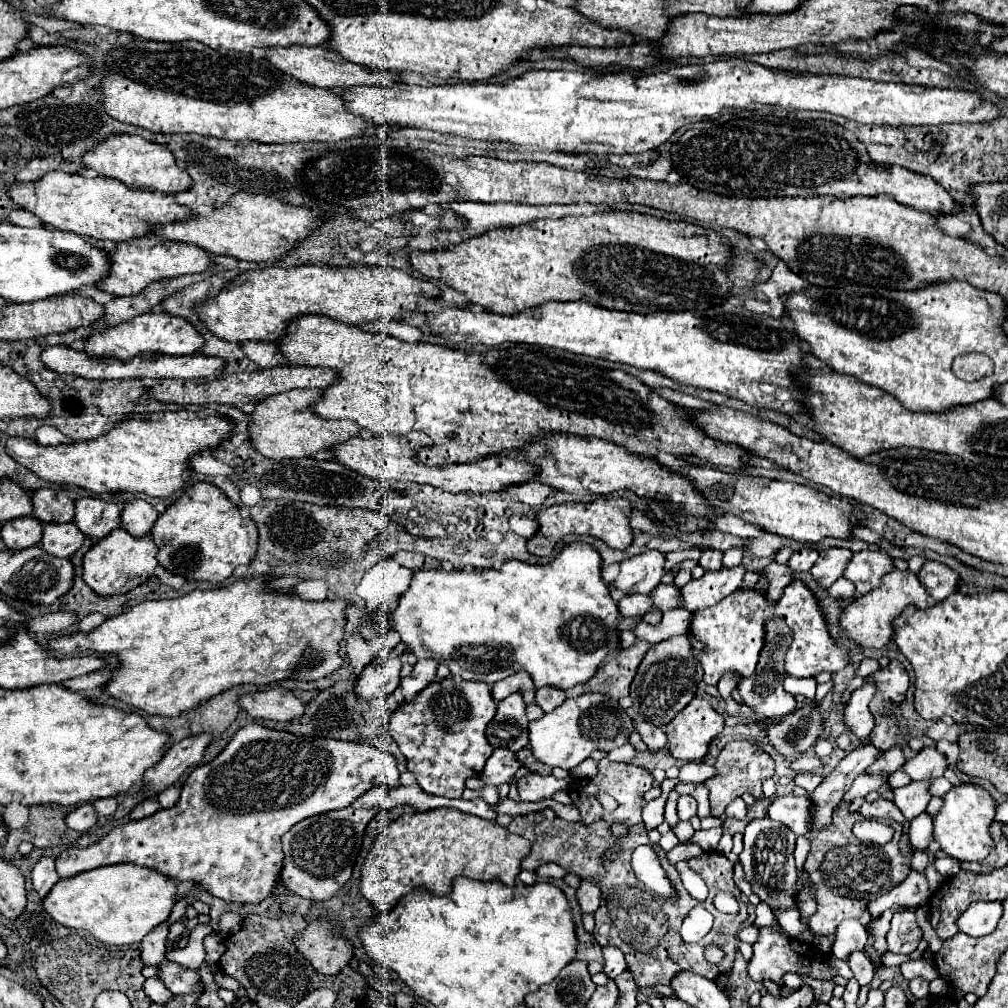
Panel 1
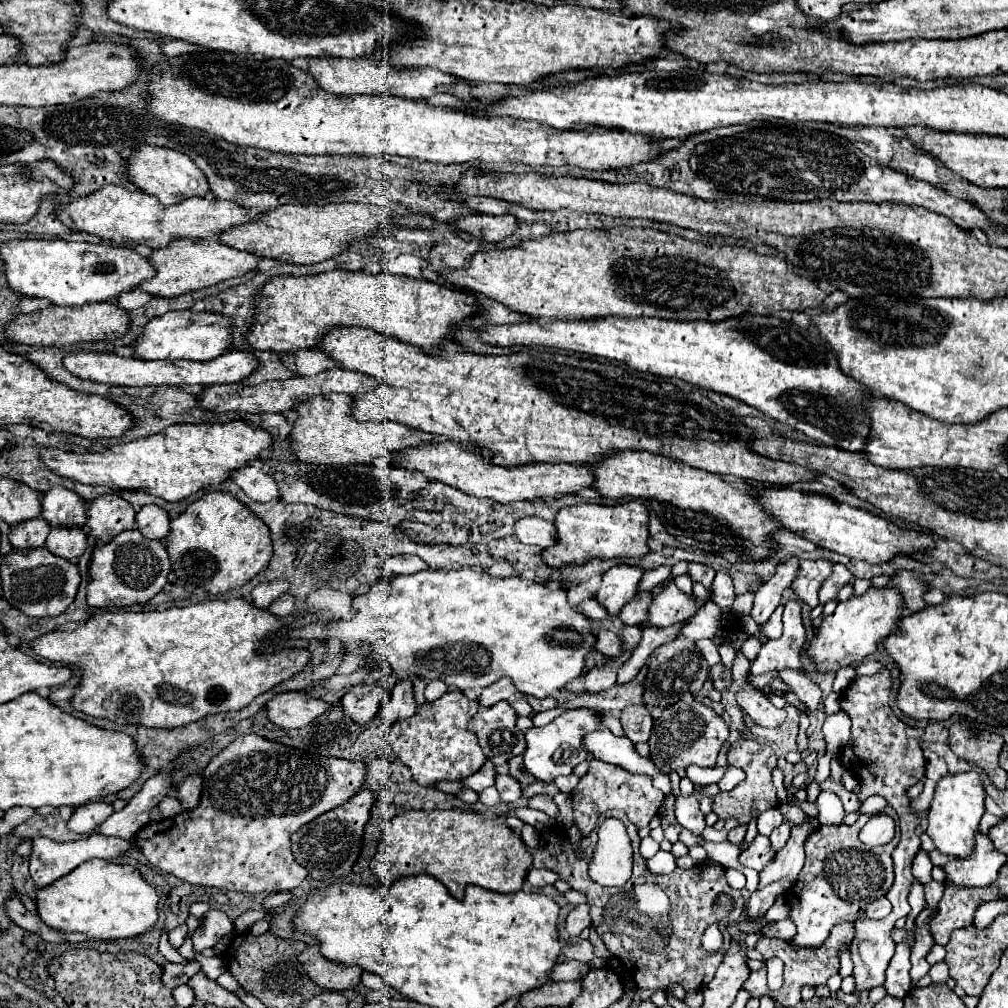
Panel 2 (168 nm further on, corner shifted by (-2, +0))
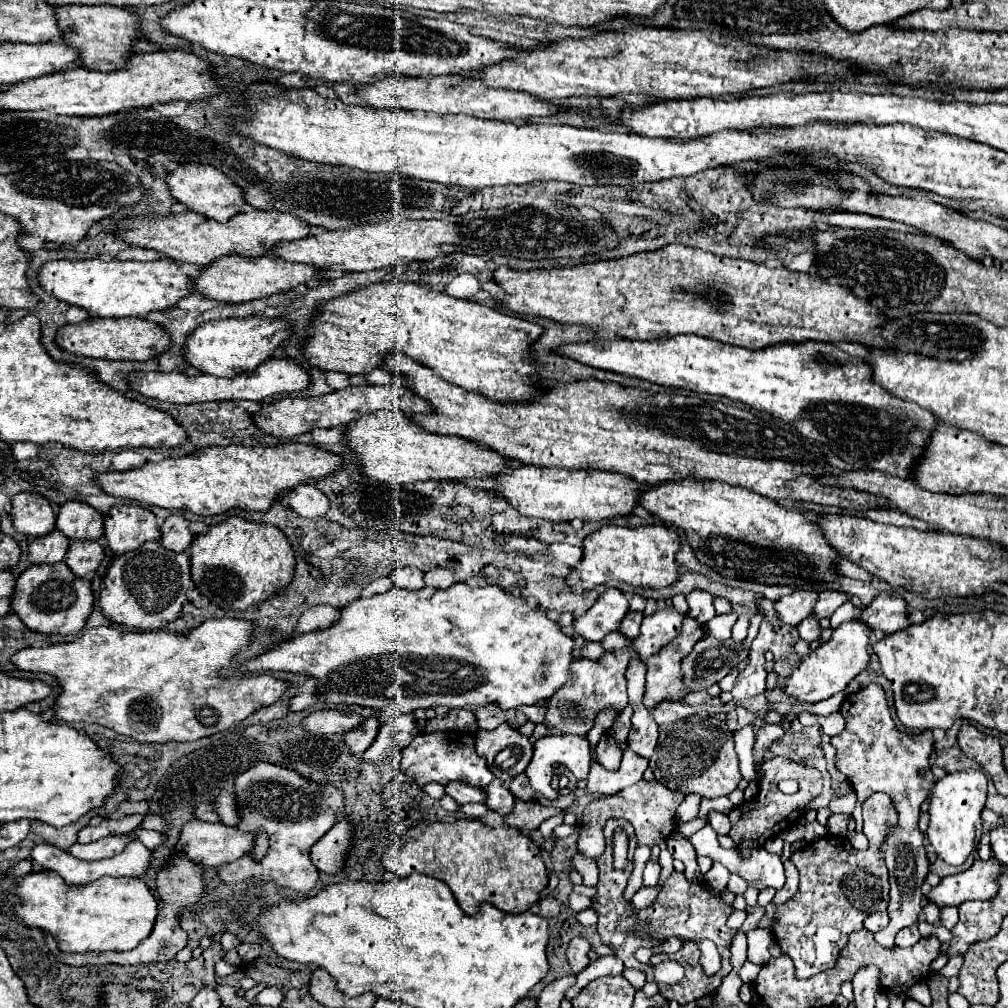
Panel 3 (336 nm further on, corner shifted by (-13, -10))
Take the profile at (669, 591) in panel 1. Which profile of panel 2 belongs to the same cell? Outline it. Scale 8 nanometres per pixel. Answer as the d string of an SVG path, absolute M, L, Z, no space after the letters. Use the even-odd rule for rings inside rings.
M643 591L643 593L637 593L619 613L619 619L625 623L625 625L641 625L645 619L647 619L647 611L649 611L649 601L653 599L651 593Z

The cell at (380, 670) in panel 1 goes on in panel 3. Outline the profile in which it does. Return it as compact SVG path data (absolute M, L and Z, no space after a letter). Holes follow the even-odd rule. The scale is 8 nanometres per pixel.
M376 717L364 719L364 721L360 723L360 727L352 729L352 731L348 731L348 733L344 735L346 745L350 747L352 753L360 755L360 753L364 753L364 751L372 745L372 741L376 739L378 729L380 729L380 721L378 721Z

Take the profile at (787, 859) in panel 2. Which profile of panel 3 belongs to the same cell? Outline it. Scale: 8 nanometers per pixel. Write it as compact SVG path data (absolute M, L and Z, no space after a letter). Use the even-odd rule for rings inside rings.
M750 929L748 937L748 961L764 965L770 959L768 947L774 943L774 933L770 929Z

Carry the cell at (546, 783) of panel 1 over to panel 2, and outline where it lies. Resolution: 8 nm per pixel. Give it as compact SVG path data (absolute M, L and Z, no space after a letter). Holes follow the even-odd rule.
M497 771L495 787L497 787L503 803L513 803L513 801L517 801L521 797L521 785L505 771Z

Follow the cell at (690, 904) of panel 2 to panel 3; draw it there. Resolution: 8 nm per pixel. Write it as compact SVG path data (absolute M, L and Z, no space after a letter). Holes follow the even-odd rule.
M610 819L606 822L603 829L603 834L606 840L606 848L604 853L600 855L598 859L598 867L600 867L600 877L598 877L598 883L596 883L596 893L592 897L592 907L596 909L598 913L598 933L602 937L602 941L622 959L624 967L628 969L640 969L646 973L646 981L654 981L654 965L660 963L660 961L666 961L666 959L676 959L680 961L684 967L686 967L686 977L676 983L676 985L660 985L660 993L668 999L674 999L678 1001L680 1005L686 1005L686 1003L692 1003L700 997L706 997L706 995L712 995L718 985L722 983L722 979L732 971L732 965L730 965L730 941L734 937L734 929L726 927L726 919L730 917L732 913L732 905L726 905L722 901L722 897L714 895L708 891L706 883L692 883L684 877L684 873L678 873L674 871L670 875L670 879L666 881L666 885L662 887L658 899L652 905L651 919L642 921L640 919L640 911L634 911L632 903L624 899L624 889L626 889L626 883L628 883L628 877L630 877L633 865L633 855L637 848L637 840L633 826L625 819ZM615 827L623 827L629 838L629 850L628 850L628 863L624 871L616 871L612 869L613 863L613 849L612 849L612 836ZM670 937L682 937L684 939L684 947L676 953L676 955L668 955L668 953L656 953L652 955L650 963L640 963L634 953L636 949L640 947L656 947L656 945L662 945L665 940ZM710 937L710 941L716 943L720 955L722 955L722 969L712 975L710 979L702 975L702 967L698 963L698 941L700 939L706 939Z

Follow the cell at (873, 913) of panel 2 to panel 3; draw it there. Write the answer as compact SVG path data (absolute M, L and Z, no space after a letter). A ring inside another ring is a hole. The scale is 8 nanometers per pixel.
M884 911L884 913L874 913L874 915L870 915L870 917L864 921L864 927L866 927L868 931L872 931L872 933L884 929L886 925L888 925L888 913L886 913L886 911Z

